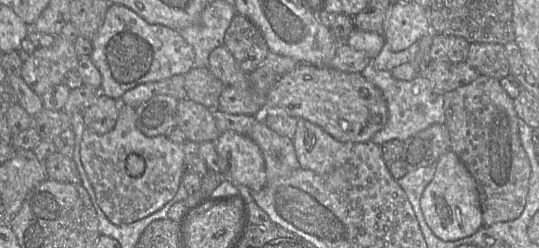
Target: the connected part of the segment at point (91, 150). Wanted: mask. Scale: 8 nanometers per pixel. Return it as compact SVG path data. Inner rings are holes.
M120 103L119 115L112 130L98 134L87 127L85 128L80 143L80 158L87 177L94 188L97 202L105 216L114 225L125 225L157 212L173 199L184 175L185 158L187 155L198 154L198 146L199 143L193 141L172 142L166 135L145 136L136 126L135 108ZM131 153L136 153L144 159L145 171L139 177L131 177L126 172L126 159Z

